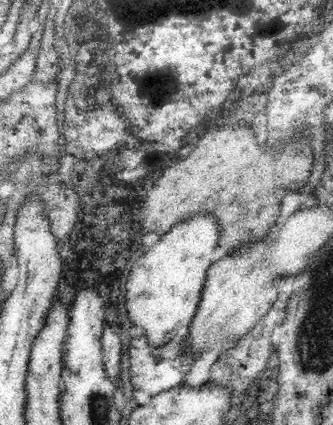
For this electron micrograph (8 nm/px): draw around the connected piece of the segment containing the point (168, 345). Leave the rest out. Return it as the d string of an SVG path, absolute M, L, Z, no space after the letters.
M146 335L138 339L132 339L128 353L130 358L130 381L133 388L145 391L152 396L160 391L178 386L181 382L180 379L184 377L184 373L188 373L192 363L198 359L198 357L186 355L186 351L182 347L182 339L166 342L164 345L152 346L148 345Z

